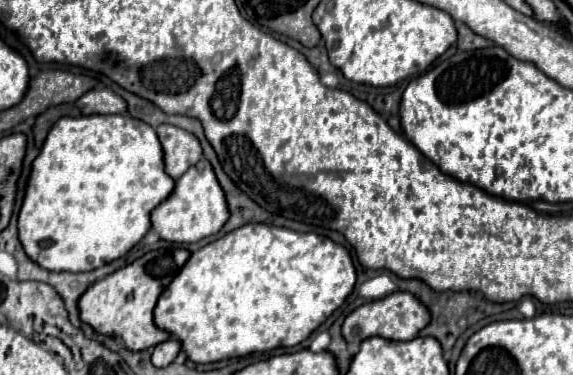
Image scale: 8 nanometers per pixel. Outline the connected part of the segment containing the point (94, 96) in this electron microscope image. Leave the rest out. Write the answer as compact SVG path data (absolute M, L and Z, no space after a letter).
M91 88L77 102L81 114L121 114L125 112L125 102L109 88Z

